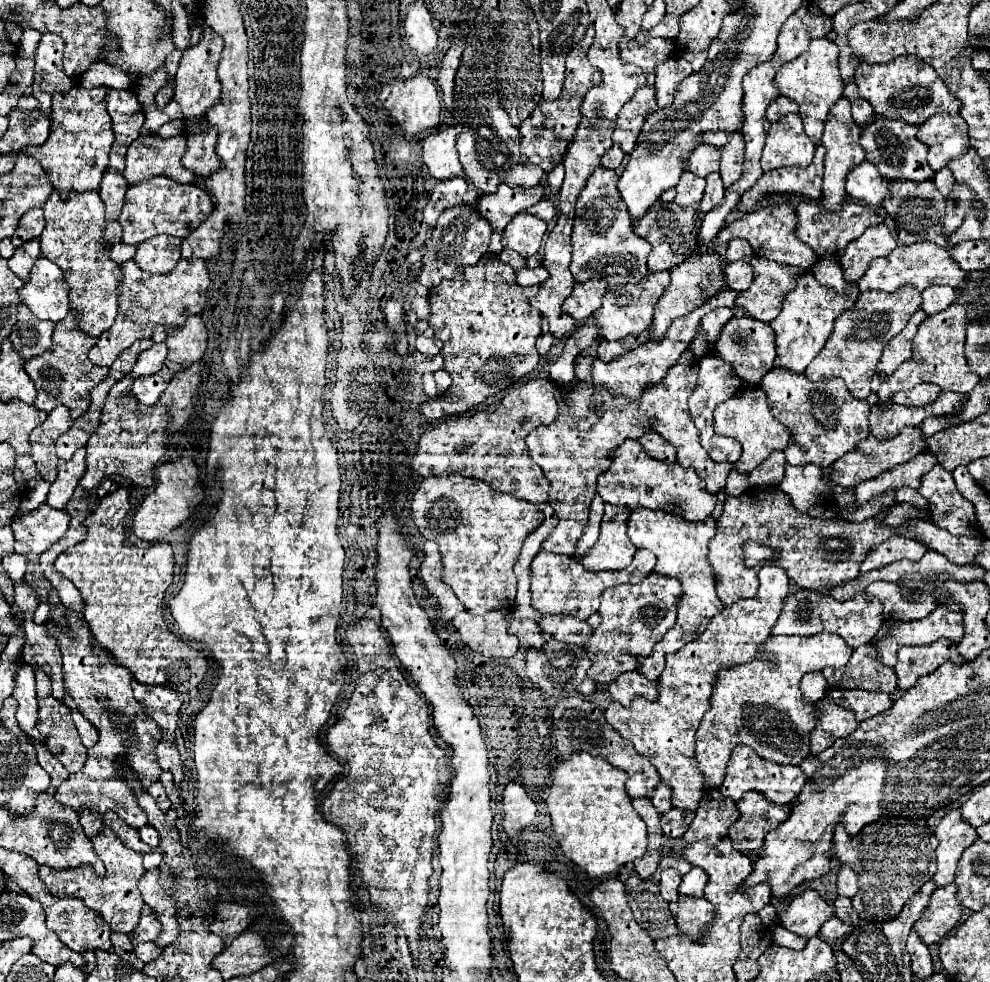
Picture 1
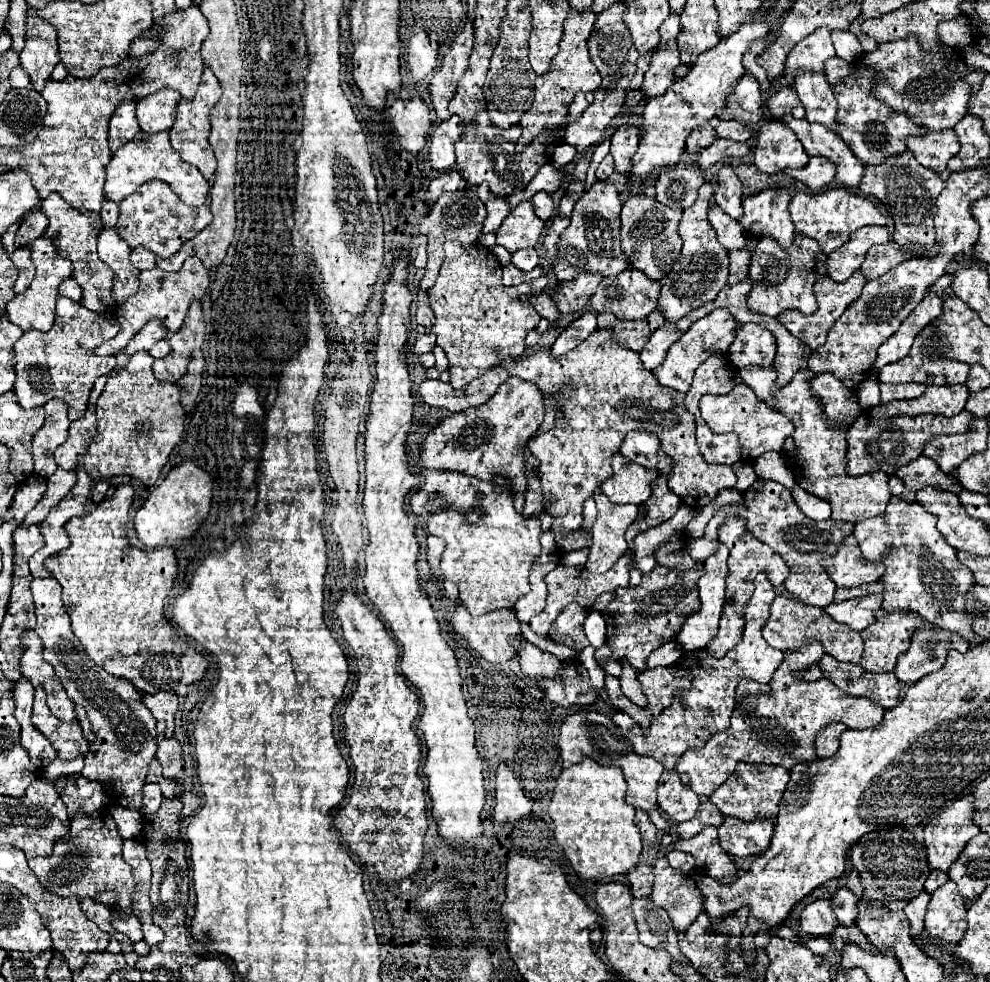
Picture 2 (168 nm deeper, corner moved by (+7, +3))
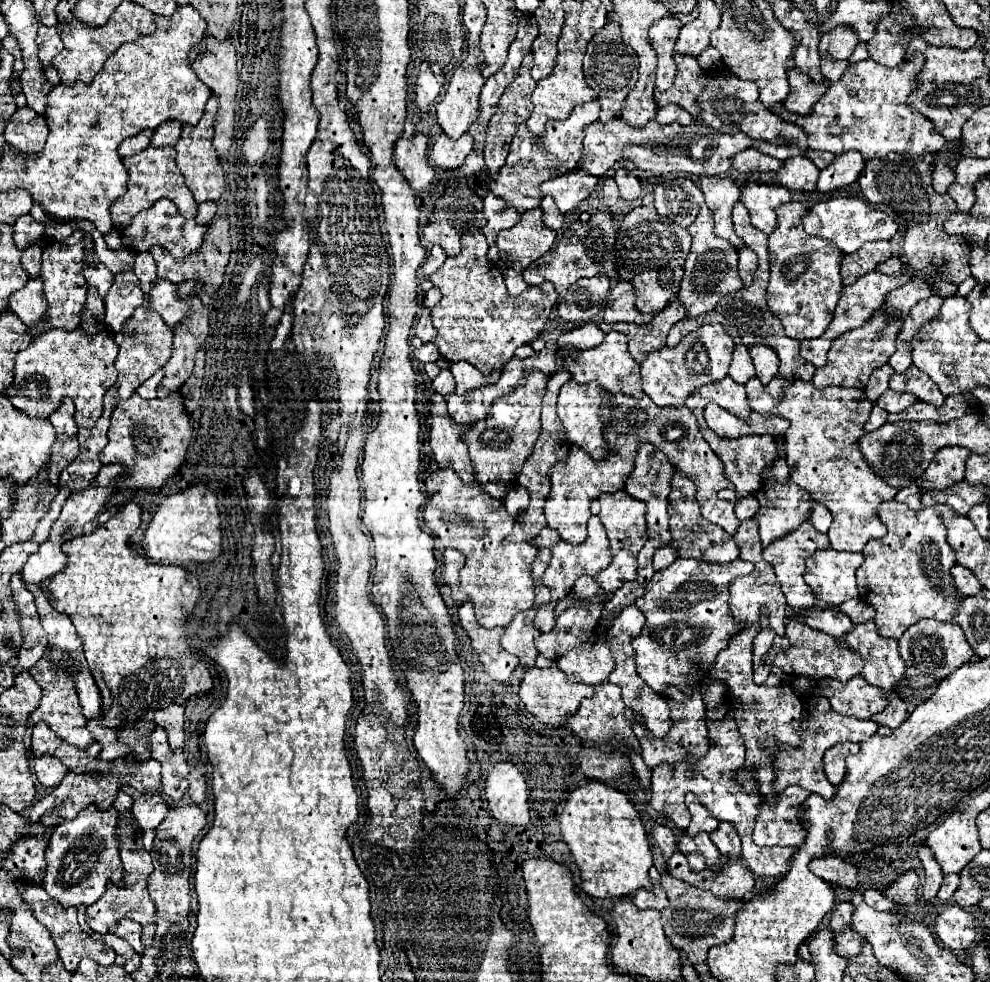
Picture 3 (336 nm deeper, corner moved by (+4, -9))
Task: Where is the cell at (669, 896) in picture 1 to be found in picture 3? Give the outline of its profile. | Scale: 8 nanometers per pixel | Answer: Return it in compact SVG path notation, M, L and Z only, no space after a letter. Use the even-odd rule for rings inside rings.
M662 874L662 888L668 894L670 906L660 912L664 932L672 940L674 948L686 952L686 960L696 966L702 964L708 956L708 950L718 944L726 944L734 936L734 918L744 906L744 898L720 898L708 890L694 888L688 882L682 882L670 874Z

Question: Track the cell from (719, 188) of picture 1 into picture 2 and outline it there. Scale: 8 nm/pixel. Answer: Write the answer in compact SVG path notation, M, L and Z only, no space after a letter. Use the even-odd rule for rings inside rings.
M705 182L699 188L699 196L695 204L687 210L683 210L683 218L679 222L679 234L683 238L683 250L673 266L673 270L661 280L661 294L659 294L659 310L665 316L665 322L677 322L681 320L689 310L699 308L707 302L711 302L717 292L727 284L727 266L729 258L725 254L725 248L717 242L717 236L707 220L709 212L709 200L713 196L713 184Z

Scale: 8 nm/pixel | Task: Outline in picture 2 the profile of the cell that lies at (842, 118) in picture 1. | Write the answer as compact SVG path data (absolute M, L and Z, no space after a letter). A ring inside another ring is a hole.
M801 72L795 82L795 90L799 94L799 100L803 102L807 114L805 118L813 124L821 124L829 130L837 130L837 100L831 90L831 84L827 82L825 74L815 74L815 72Z

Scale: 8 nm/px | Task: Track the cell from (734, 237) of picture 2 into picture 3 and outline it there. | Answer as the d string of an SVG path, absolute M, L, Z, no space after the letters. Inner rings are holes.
M706 176L702 178L702 192L706 196L706 206L714 214L714 232L720 238L726 238L736 248L744 244L732 228L732 208L738 202L738 186L730 176Z

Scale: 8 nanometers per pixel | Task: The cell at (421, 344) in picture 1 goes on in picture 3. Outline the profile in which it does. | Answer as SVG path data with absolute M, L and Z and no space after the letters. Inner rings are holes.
M426 342L426 344L422 344L420 348L414 350L414 358L418 362L422 362L422 364L428 364L428 362L440 360L440 352L438 352L438 348L436 348L434 342Z

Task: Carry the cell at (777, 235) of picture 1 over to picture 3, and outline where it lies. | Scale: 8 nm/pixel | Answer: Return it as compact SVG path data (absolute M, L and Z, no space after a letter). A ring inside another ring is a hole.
M750 180L740 188L740 202L746 206L752 224L766 234L776 230L776 206L790 200L790 192L780 184L762 184Z

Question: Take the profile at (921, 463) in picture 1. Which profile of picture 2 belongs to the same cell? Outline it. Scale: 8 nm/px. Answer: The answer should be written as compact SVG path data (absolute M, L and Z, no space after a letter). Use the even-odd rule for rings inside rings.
M919 456L917 460L905 464L903 468L897 470L897 478L905 484L907 490L915 492L917 488L929 486L929 484L937 484L937 488L945 488L951 492L959 492L961 486L947 474L943 474L937 464L933 460L929 460L927 456Z

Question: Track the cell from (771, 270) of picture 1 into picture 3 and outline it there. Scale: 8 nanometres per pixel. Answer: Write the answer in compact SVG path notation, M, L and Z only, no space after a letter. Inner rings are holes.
M788 202L776 208L778 226L768 236L770 254L770 284L768 284L768 308L782 320L784 330L790 338L808 340L824 334L832 322L834 308L842 292L840 278L840 248L824 238L810 236L804 232L802 218L808 214L808 204Z

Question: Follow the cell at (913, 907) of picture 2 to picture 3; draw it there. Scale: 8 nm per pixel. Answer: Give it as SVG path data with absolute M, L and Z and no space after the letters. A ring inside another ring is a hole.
M922 842L922 844L916 844L916 854L918 858L922 860L922 866L924 866L924 888L922 888L922 896L926 902L934 902L936 898L936 892L938 888L942 886L942 880L944 880L944 872L942 872L942 866L936 862L934 854L930 852L930 848Z

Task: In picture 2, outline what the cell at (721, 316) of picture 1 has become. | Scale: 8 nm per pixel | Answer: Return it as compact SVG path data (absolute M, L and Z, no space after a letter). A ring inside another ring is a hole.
M725 308L713 310L711 314L707 314L701 320L691 324L691 328L669 348L665 362L659 368L655 368L653 374L657 376L657 380L663 386L669 386L669 388L679 390L679 392L687 392L689 386L691 386L691 380L693 380L693 374L695 374L697 366L701 362L705 362L709 356L721 356L721 354L727 352L729 344L733 342L733 328L735 326L737 326L735 318Z

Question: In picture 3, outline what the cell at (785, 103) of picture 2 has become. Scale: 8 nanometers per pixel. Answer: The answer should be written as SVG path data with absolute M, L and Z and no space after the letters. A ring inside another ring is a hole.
M792 66L788 68L788 80L790 80L790 94L788 98L784 100L784 106L790 110L790 112L796 112L796 114L802 114L806 116L812 106L824 96L824 92L828 90L830 82L828 80L822 80L820 84L812 82L808 74L804 74L800 68Z

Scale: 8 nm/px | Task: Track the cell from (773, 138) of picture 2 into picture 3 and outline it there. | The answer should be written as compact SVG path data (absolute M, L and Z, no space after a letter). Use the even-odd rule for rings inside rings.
M794 156L784 162L784 166L776 172L778 182L786 186L788 190L806 190L814 192L818 182L820 170L814 166L814 162L806 156Z

